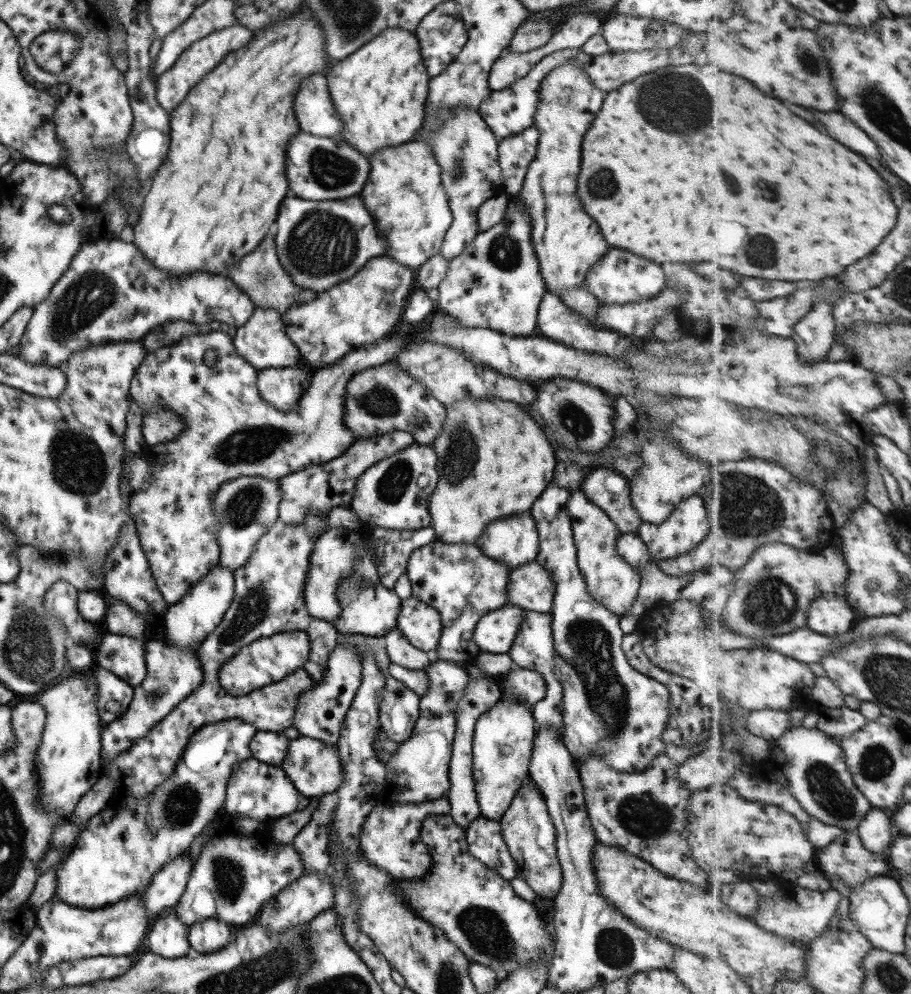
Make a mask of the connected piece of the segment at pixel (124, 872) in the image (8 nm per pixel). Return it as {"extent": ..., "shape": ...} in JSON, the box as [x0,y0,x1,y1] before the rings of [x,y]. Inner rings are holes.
{"extent":[54,718,256,911],"shape":[[[240,718],[222,720],[197,730],[184,748],[172,776],[155,789],[155,794],[152,794],[150,800],[134,798],[128,808],[118,805],[115,813],[108,815],[107,811],[102,810],[88,820],[66,862],[62,862],[56,872],[54,897],[62,899],[70,906],[91,911],[115,905],[116,902],[124,900],[124,897],[130,897],[146,888],[154,873],[174,857],[180,856],[180,853],[188,851],[196,836],[216,818],[218,810],[225,803],[226,787],[233,771],[232,765],[252,757],[250,740],[256,732],[254,724],[243,723]]]}

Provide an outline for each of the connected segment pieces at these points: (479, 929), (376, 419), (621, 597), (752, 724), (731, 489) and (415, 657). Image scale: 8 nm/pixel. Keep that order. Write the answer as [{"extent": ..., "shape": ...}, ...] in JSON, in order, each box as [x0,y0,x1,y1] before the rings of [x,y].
[{"extent":[395,814,554,976],"shape":[[[428,814],[422,820],[420,828],[421,841],[432,853],[432,870],[420,880],[395,879],[406,903],[410,903],[413,910],[434,927],[440,928],[445,937],[452,942],[468,960],[480,963],[494,971],[507,976],[514,973],[520,965],[532,963],[536,959],[553,958],[554,939],[550,939],[544,927],[543,916],[530,904],[516,895],[509,879],[492,871],[490,867],[470,854],[466,842],[465,829],[458,826],[448,814]]]},{"extent":[344,362,446,446],"shape":[[[392,362],[354,374],[346,385],[344,398],[344,424],[357,440],[372,438],[378,432],[404,431],[413,436],[416,444],[431,446],[446,418],[445,406],[418,379]]]},{"extent":[566,490,641,616],"shape":[[[580,490],[571,492],[566,509],[572,521],[572,534],[577,548],[577,566],[586,580],[588,592],[608,610],[620,616],[627,616],[628,609],[636,600],[641,576],[616,551],[616,540],[622,533],[612,519]]]},{"extent":[744,708,793,741],"shape":[[[768,708],[767,710],[754,710],[746,717],[744,726],[762,738],[774,741],[784,736],[793,726],[791,712],[784,713]]]},{"extent":[659,458,840,576],"shape":[[[756,458],[742,462],[714,463],[711,469],[713,475],[704,482],[702,490],[697,493],[704,500],[704,506],[708,511],[710,530],[694,550],[680,554],[675,559],[659,561],[659,568],[665,574],[687,576],[689,573],[706,570],[709,567],[727,567],[738,574],[751,562],[751,557],[755,556],[756,551],[768,543],[785,542],[809,552],[827,551],[834,547],[834,542],[840,537],[835,515],[832,514],[829,502],[819,487],[798,479],[779,463]]]},{"extent":[385,628,433,670],"shape":[[[394,628],[385,634],[385,649],[392,663],[410,670],[423,670],[431,664],[433,654],[412,646],[401,630]]]}]

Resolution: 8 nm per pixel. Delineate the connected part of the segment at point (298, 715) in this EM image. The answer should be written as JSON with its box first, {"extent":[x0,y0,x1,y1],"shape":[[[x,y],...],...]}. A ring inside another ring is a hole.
{"extent":[292,642,362,745],"shape":[[[342,642],[336,645],[330,653],[329,666],[324,672],[324,680],[304,694],[298,696],[298,705],[295,707],[292,727],[296,727],[302,737],[315,738],[324,741],[326,745],[337,745],[340,729],[344,726],[346,713],[350,709],[356,691],[361,683],[362,660],[352,643]]]}

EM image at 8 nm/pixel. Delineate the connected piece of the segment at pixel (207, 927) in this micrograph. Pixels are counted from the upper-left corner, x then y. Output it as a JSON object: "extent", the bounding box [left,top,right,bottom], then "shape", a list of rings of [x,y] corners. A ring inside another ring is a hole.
{"extent":[188,918,234,954],"shape":[[[208,918],[189,927],[188,943],[193,952],[209,954],[224,949],[233,940],[234,931],[234,926]]]}

